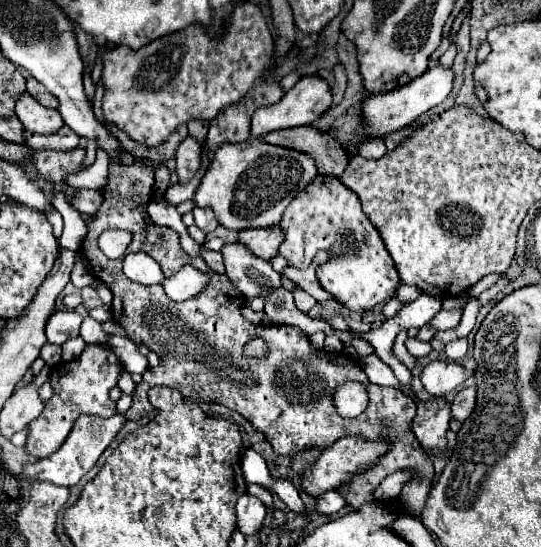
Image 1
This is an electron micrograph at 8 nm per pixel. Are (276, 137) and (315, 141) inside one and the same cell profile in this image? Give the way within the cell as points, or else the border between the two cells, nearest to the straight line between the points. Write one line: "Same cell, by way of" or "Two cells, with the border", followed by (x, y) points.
Same cell, by way of (295, 134)

